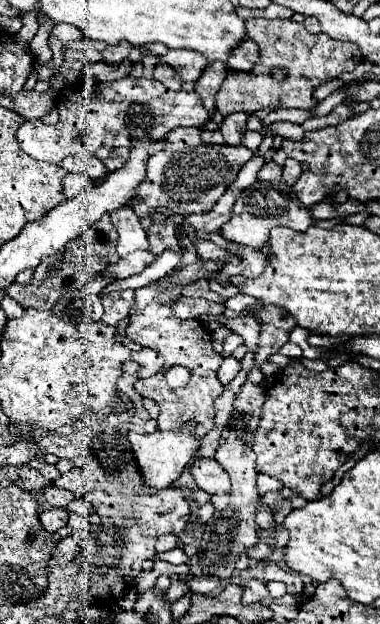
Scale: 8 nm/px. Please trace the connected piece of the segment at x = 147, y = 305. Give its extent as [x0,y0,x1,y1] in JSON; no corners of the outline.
[126,262,224,438]

